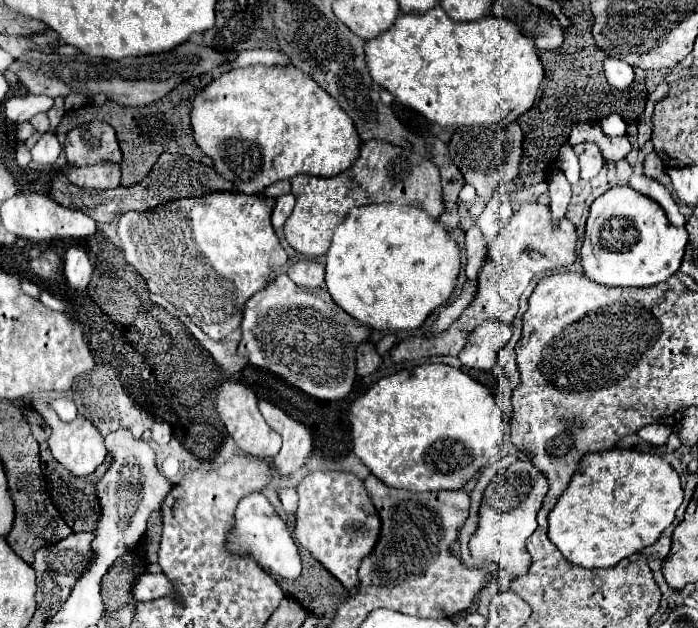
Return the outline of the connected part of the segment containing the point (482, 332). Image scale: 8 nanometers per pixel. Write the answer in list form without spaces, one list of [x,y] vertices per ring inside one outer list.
[[[485,321],[469,337],[459,353],[463,367],[491,371],[497,359],[497,351],[511,339],[511,327],[497,321]]]

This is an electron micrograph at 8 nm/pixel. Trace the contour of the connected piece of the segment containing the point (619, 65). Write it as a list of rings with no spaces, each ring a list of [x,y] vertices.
[[[607,57],[605,63],[605,77],[607,77],[607,83],[617,87],[617,89],[627,89],[633,81],[633,67],[621,59],[611,59]]]

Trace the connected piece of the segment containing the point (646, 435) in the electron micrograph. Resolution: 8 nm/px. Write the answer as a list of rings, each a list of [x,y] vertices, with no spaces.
[[[647,425],[637,435],[647,443],[661,446],[667,443],[668,437],[671,435],[671,429],[667,425]]]

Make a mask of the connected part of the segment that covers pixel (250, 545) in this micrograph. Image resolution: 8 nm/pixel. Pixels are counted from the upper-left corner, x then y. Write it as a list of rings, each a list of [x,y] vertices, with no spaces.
[[[261,493],[245,495],[235,511],[235,529],[229,537],[229,549],[235,553],[251,553],[255,561],[281,579],[295,581],[301,575],[301,557],[285,523],[279,519],[271,503]]]

